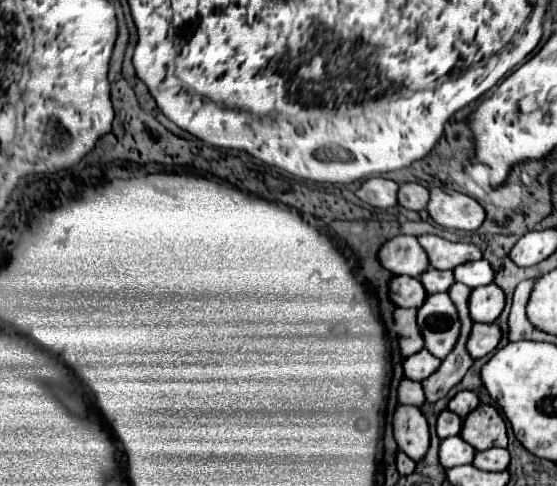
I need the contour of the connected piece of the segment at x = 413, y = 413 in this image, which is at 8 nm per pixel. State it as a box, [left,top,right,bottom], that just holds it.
[393,405,429,461]

